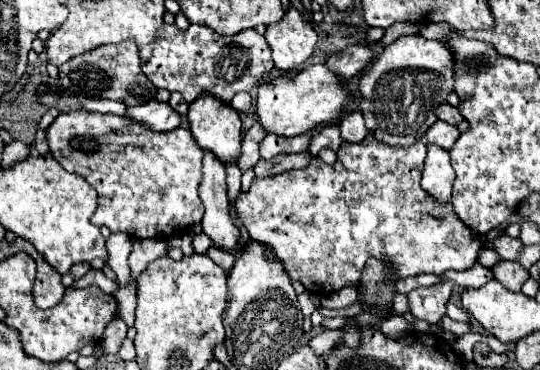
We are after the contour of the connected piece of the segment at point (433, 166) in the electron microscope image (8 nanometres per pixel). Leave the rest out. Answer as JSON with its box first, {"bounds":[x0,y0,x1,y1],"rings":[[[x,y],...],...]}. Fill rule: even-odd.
{"bounds":[422,145,454,203],"rings":[[[428,145],[428,157],[424,163],[422,173],[422,189],[440,203],[452,201],[452,183],[454,183],[454,169],[450,165],[450,157],[446,149],[436,145]]]}

